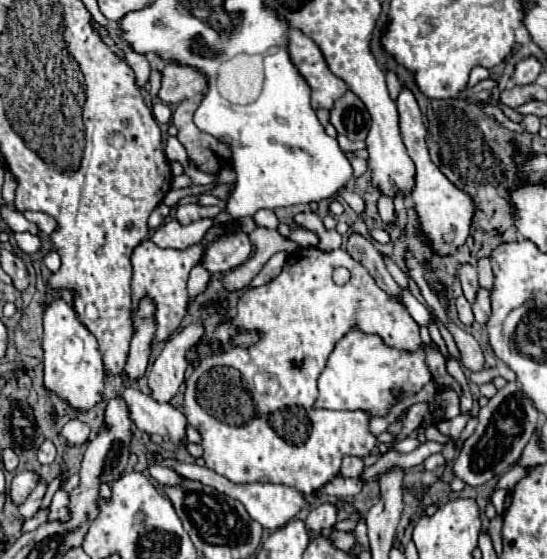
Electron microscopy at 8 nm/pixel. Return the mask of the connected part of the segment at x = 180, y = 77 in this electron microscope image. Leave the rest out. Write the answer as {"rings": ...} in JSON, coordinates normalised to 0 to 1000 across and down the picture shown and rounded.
{"rings":[[[309,114],[294,125],[294,161],[291,179],[302,186],[327,186],[335,179],[360,175],[378,157],[367,129],[353,122],[335,122],[331,114]]]}

